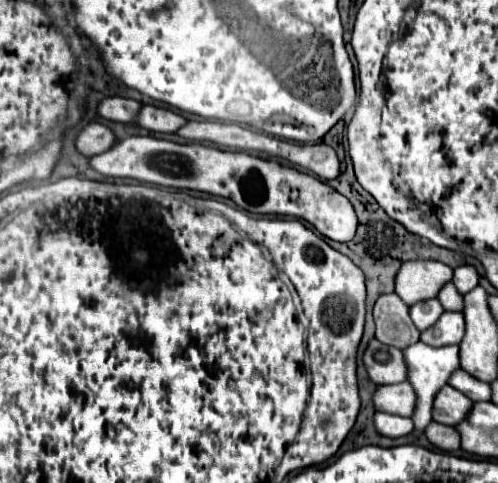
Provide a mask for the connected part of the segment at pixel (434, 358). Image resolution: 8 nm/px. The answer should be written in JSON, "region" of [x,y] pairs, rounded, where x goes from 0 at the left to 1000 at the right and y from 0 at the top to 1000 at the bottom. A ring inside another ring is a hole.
{"region":[[[833,710],[821,714],[817,723],[809,723],[813,735],[813,756],[817,756],[817,789],[829,797],[833,805],[833,855],[825,859],[825,872],[833,880],[833,888],[849,892],[861,876],[865,876],[865,859],[861,851],[869,847],[869,822],[873,814],[898,793],[902,776],[922,764],[922,718],[918,714],[902,714],[902,718],[865,718],[853,710]]]}

